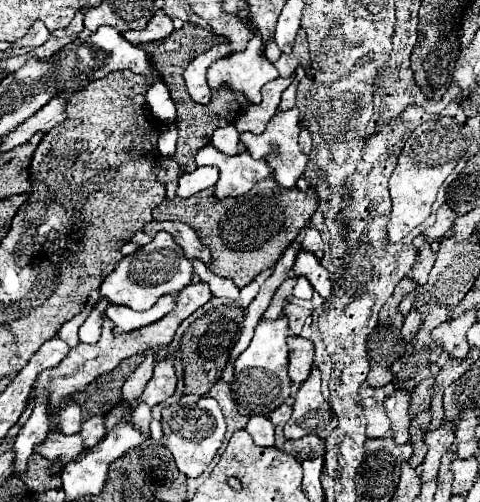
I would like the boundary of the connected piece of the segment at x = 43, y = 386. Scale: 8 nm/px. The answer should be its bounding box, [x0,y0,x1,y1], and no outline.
[28,283,212,421]

